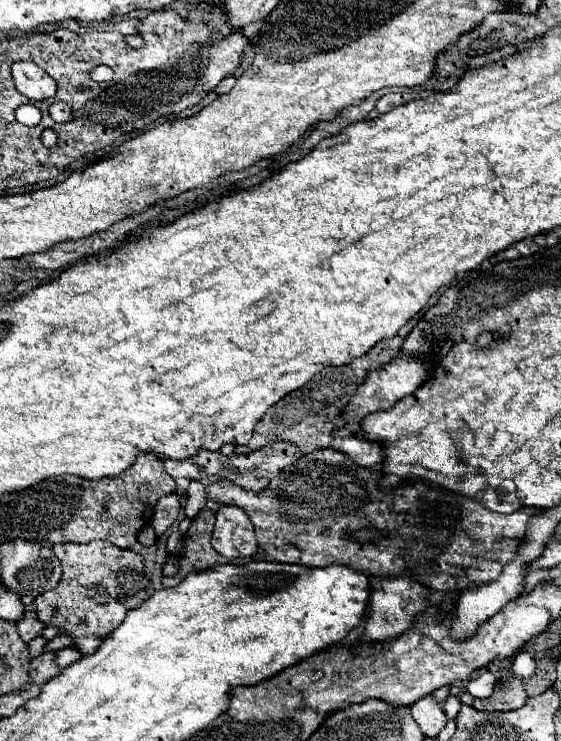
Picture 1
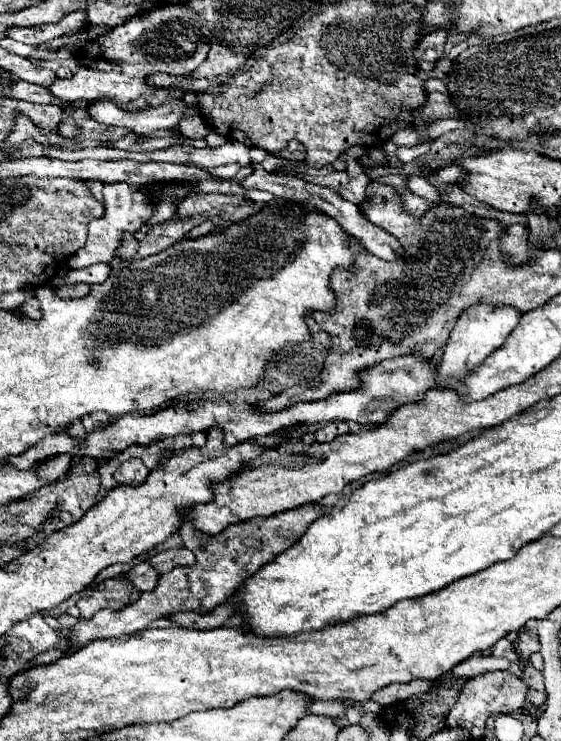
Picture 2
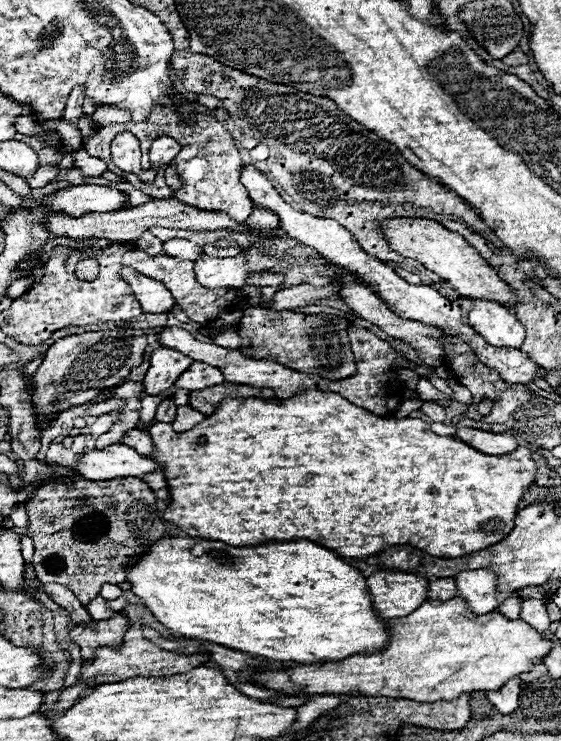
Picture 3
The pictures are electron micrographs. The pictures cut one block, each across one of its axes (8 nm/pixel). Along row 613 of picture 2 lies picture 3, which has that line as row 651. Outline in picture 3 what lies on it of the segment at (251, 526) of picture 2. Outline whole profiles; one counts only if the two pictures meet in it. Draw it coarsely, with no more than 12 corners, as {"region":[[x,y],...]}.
{"region":[[146,606],[122,610],[132,626],[120,650],[96,650],[80,680],[172,676],[208,662],[206,652],[162,650],[144,626],[174,638]]}

